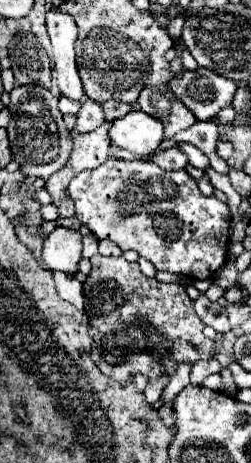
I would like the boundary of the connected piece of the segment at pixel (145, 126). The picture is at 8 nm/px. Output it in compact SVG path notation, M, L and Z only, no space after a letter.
M136 110L114 120L110 138L114 146L130 150L136 156L150 156L164 140L164 126L158 118Z

